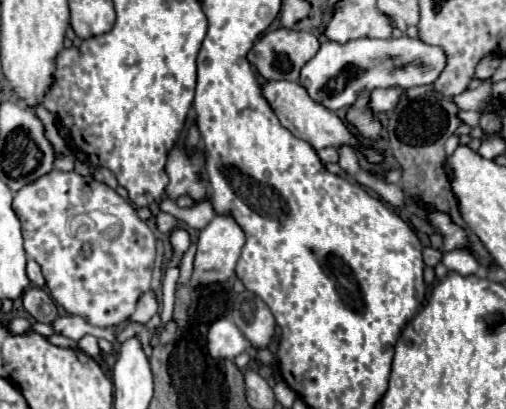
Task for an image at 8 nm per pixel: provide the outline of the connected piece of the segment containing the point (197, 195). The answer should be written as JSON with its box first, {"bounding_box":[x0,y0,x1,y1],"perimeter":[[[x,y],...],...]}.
{"bounding_box":[165,146,207,202],"perimeter":[[[175,146],[171,150],[171,156],[165,168],[169,174],[169,184],[165,194],[171,200],[177,200],[183,194],[189,194],[195,202],[203,200],[207,196],[207,182],[197,178],[201,164],[203,164],[203,154],[195,154],[193,158],[187,158],[185,150]]]}

